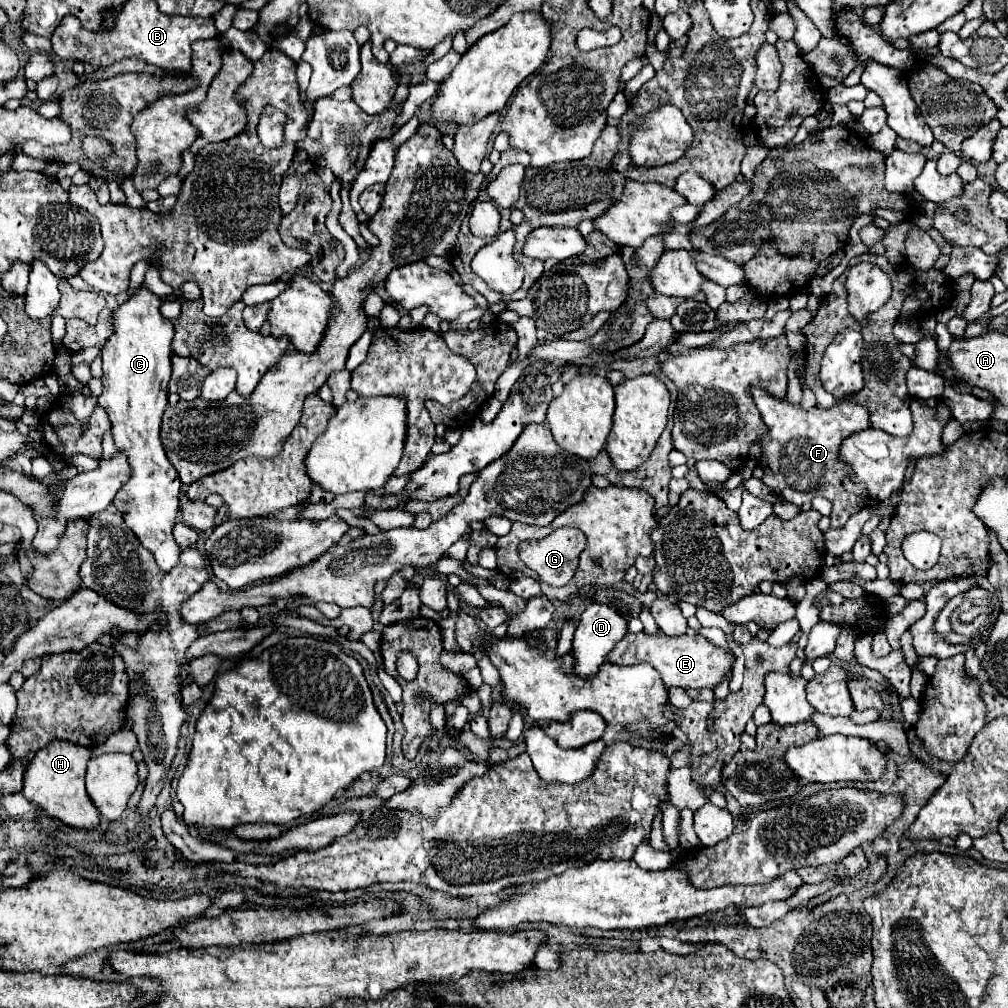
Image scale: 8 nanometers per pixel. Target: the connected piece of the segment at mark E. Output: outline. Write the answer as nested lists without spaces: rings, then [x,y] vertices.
[[[626,633],[626,637],[618,643],[618,647],[610,653],[608,661],[616,665],[636,665],[642,661],[648,661],[662,677],[666,687],[694,687],[694,689],[714,689],[732,669],[732,663],[736,661],[736,655],[732,651],[726,651],[714,643],[710,643],[702,635],[682,635],[682,637],[666,637],[656,635],[648,637],[644,633]]]

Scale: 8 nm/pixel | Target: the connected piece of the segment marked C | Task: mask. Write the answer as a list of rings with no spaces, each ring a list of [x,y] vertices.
[[[140,289],[116,309],[114,335],[102,347],[104,359],[104,391],[98,397],[98,405],[108,413],[112,423],[112,439],[120,453],[126,455],[130,465],[130,479],[118,489],[114,505],[122,511],[126,525],[134,531],[140,543],[152,551],[156,565],[162,573],[168,573],[182,553],[172,535],[176,513],[180,507],[180,477],[164,455],[158,431],[162,413],[168,405],[168,381],[170,381],[170,355],[172,355],[172,323],[160,315],[162,299],[148,289]]]

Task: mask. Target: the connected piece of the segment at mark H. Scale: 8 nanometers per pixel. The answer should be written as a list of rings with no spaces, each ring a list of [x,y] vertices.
[[[50,743],[48,747],[40,749],[36,757],[26,765],[24,775],[24,797],[36,803],[48,817],[74,827],[74,829],[98,829],[100,827],[100,813],[92,807],[86,787],[84,787],[84,773],[86,763],[90,761],[90,749],[74,745],[74,743]]]

